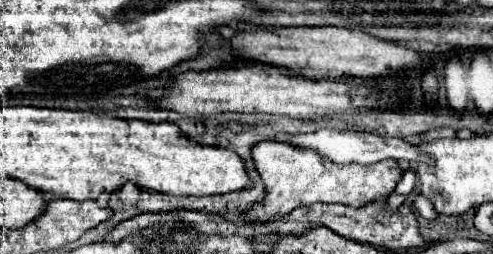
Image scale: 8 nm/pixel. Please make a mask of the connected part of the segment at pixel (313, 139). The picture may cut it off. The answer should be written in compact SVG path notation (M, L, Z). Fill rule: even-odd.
M318 129L316 133L294 133L294 135L282 135L278 133L274 139L290 143L292 147L298 149L308 149L314 151L318 155L322 155L324 159L332 161L332 163L362 163L362 165L370 165L370 163L378 163L384 159L396 159L396 161L410 161L416 163L418 159L426 159L426 155L414 147L414 143L406 141L406 139L384 139L380 135L372 135L372 133L360 133L360 131L334 131L334 129Z

